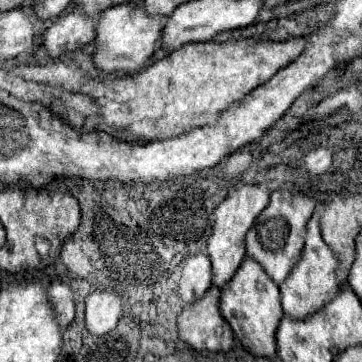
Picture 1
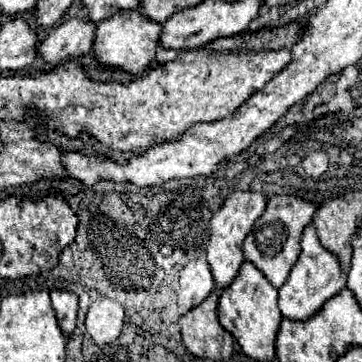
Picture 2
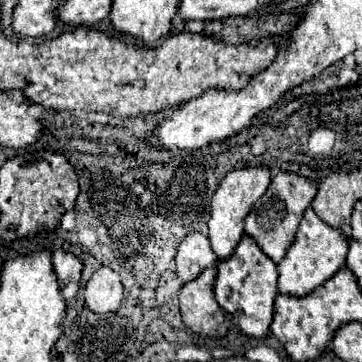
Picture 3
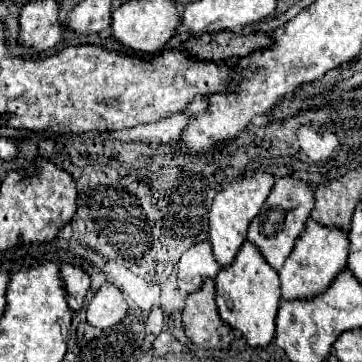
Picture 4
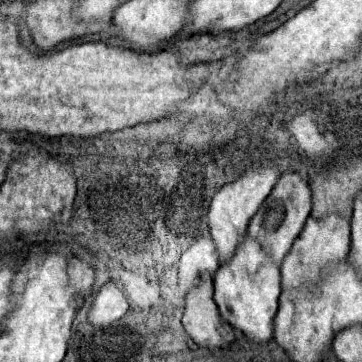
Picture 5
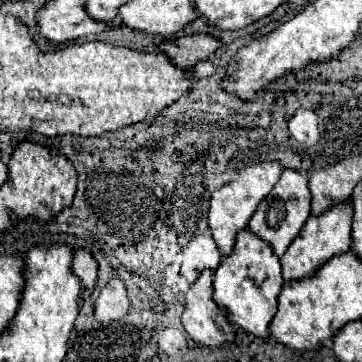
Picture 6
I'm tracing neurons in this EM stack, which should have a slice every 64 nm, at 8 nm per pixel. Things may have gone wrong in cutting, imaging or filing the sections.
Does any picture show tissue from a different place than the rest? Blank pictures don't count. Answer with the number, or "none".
none

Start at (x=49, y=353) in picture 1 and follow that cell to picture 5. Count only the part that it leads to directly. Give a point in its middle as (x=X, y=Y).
(x=33, y=341)

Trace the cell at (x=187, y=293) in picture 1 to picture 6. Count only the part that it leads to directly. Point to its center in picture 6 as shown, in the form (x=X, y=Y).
(x=201, y=254)

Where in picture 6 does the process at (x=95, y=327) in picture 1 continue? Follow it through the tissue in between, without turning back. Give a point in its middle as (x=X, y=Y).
(x=113, y=303)

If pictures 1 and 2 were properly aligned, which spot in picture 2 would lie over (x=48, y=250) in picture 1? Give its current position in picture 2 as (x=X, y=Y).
(x=47, y=262)

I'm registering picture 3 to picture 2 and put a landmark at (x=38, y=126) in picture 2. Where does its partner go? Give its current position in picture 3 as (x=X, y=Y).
(x=46, y=95)

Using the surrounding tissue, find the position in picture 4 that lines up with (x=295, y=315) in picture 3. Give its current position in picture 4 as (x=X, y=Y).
(x=298, y=327)

